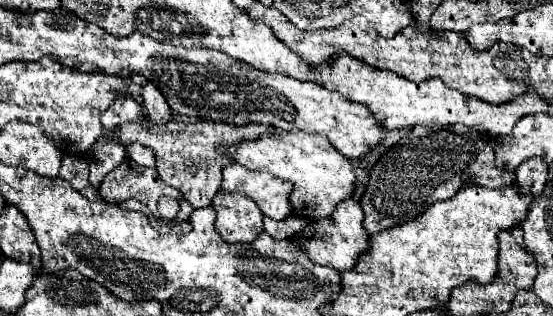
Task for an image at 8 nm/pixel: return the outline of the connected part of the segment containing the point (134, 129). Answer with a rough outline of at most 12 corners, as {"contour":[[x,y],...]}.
{"contour":[[176,115],[122,123],[118,139],[150,147],[162,177],[192,207],[208,207],[230,163],[212,153],[272,129]]}

